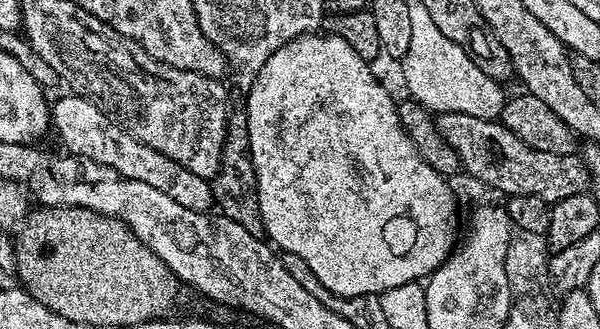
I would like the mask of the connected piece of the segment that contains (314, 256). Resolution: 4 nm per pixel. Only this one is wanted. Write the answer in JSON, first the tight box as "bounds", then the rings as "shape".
{"bounds":[244,32,460,298],"shape":[[[315,32],[313,34],[301,34],[298,38],[292,39],[288,44],[284,44],[272,52],[272,56],[268,56],[268,60],[264,60],[262,66],[257,67],[254,83],[250,86],[250,91],[246,94],[246,110],[244,109],[244,117],[246,120],[246,131],[248,132],[248,144],[250,145],[250,159],[254,165],[254,180],[258,187],[258,207],[262,213],[262,229],[265,237],[282,254],[291,254],[292,256],[300,256],[300,260],[304,260],[304,264],[308,264],[308,268],[312,268],[312,272],[316,276],[316,280],[320,280],[320,284],[324,284],[324,288],[328,288],[331,294],[338,298],[355,298],[356,296],[364,296],[365,294],[377,294],[381,296],[388,288],[400,288],[400,284],[408,284],[409,282],[417,282],[419,280],[429,279],[436,268],[440,268],[440,264],[444,264],[444,260],[452,253],[456,243],[460,238],[460,230],[458,234],[458,202],[454,199],[454,190],[449,186],[447,179],[440,172],[436,172],[436,168],[432,168],[432,164],[428,164],[423,160],[420,152],[416,148],[416,144],[412,142],[408,136],[408,132],[404,130],[398,119],[398,102],[393,98],[384,87],[378,83],[376,75],[370,71],[371,63],[367,59],[360,56],[360,52],[356,52],[356,48],[352,48],[352,44],[348,44],[348,40],[344,40],[335,34],[325,32]]]}

